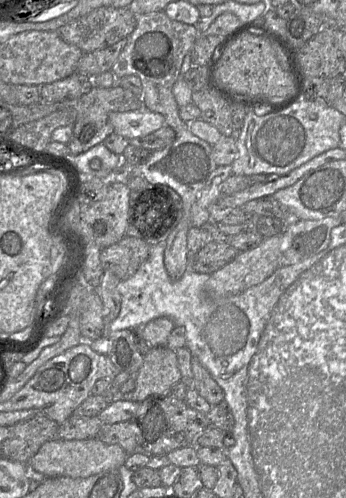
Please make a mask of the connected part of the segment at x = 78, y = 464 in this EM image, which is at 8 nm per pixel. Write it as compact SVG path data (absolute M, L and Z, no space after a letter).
M55 437L46 441L32 456L29 463L24 464L30 464L36 471L44 474L46 477L68 476L73 478L85 478L108 469L118 469L125 463L127 456L127 452L120 445L105 443L97 437L85 439L62 439Z

